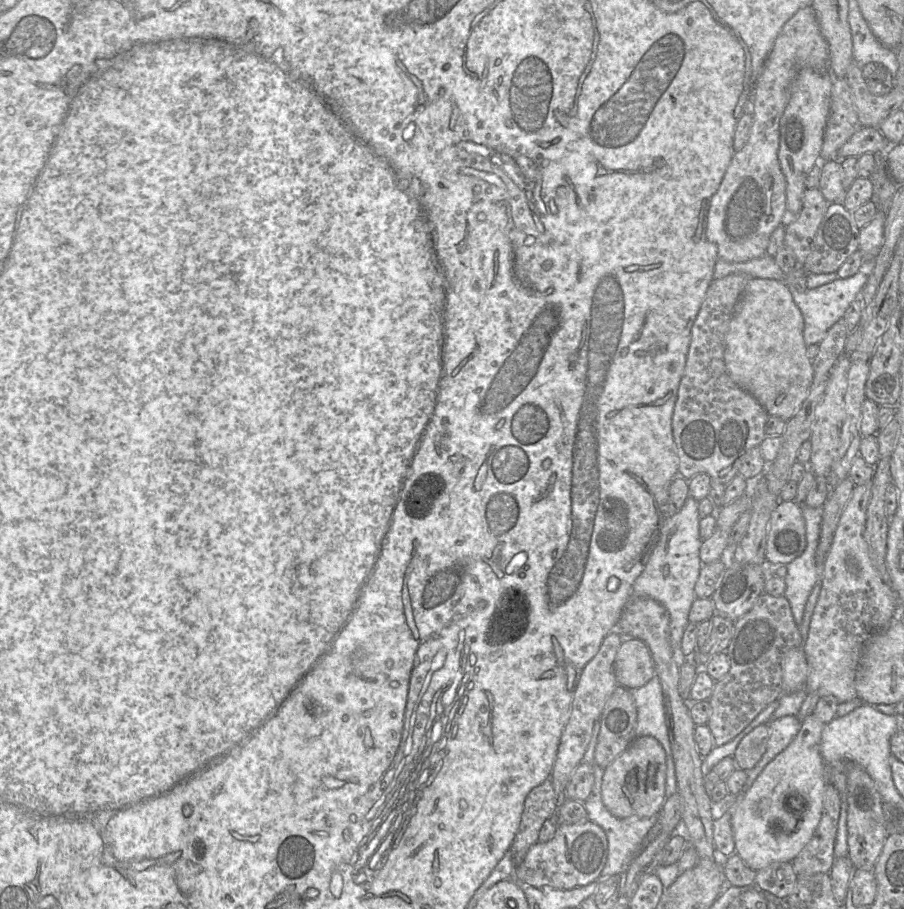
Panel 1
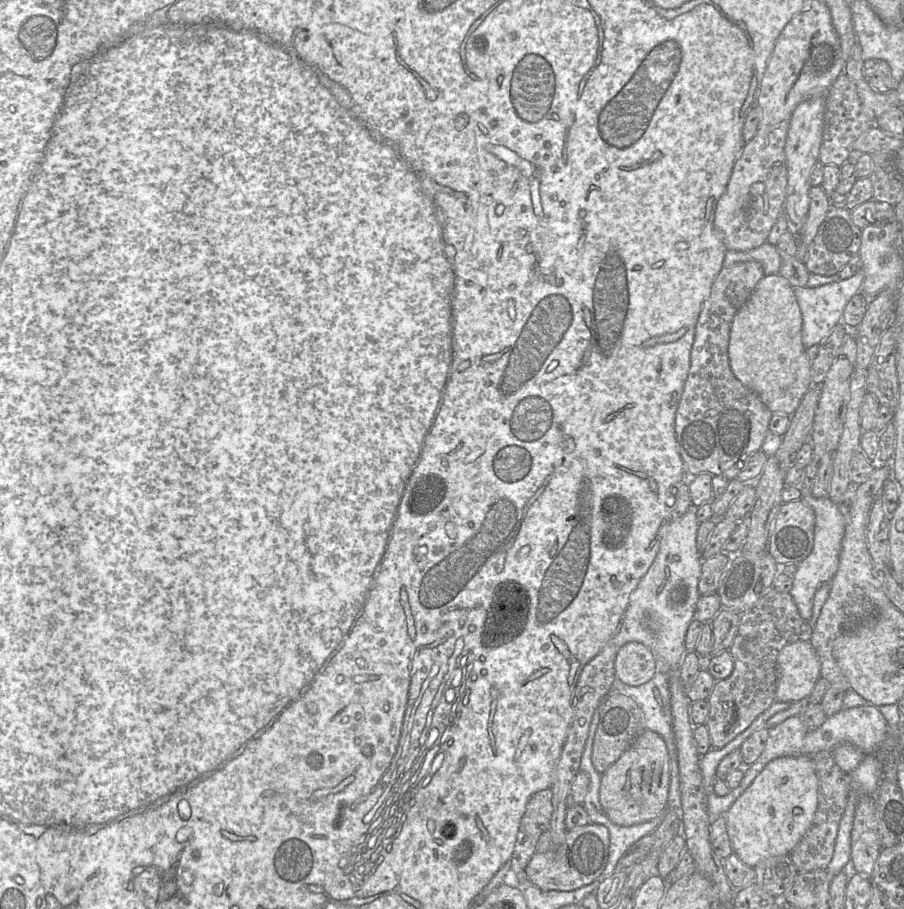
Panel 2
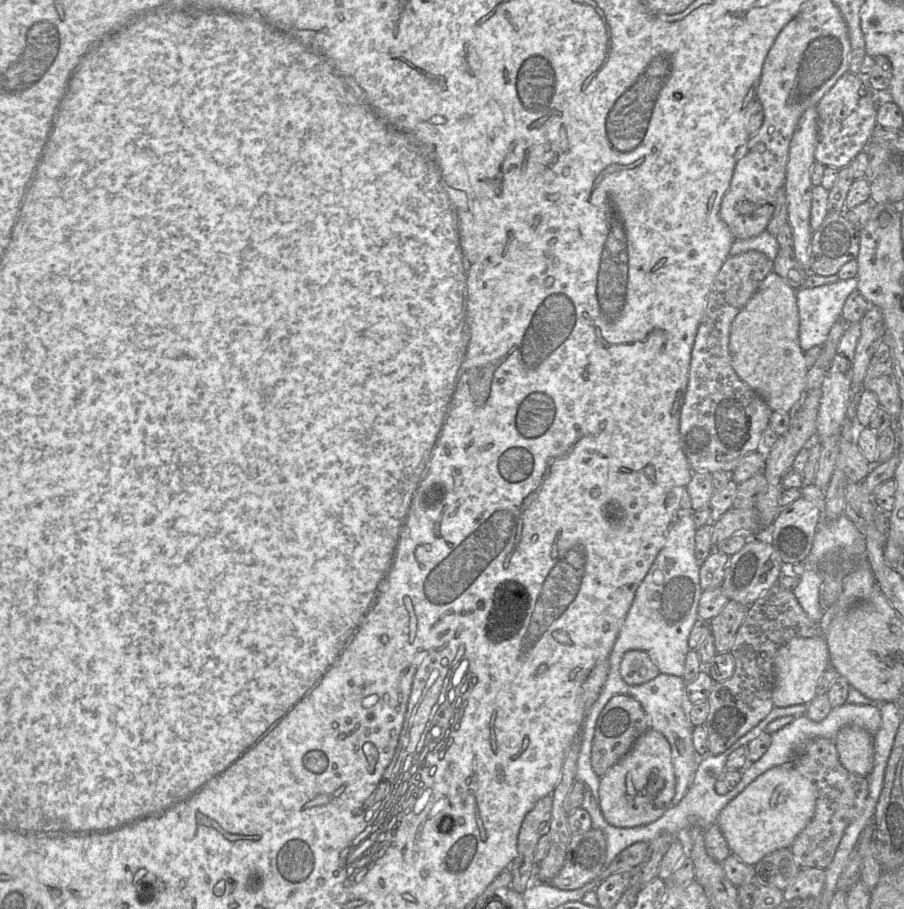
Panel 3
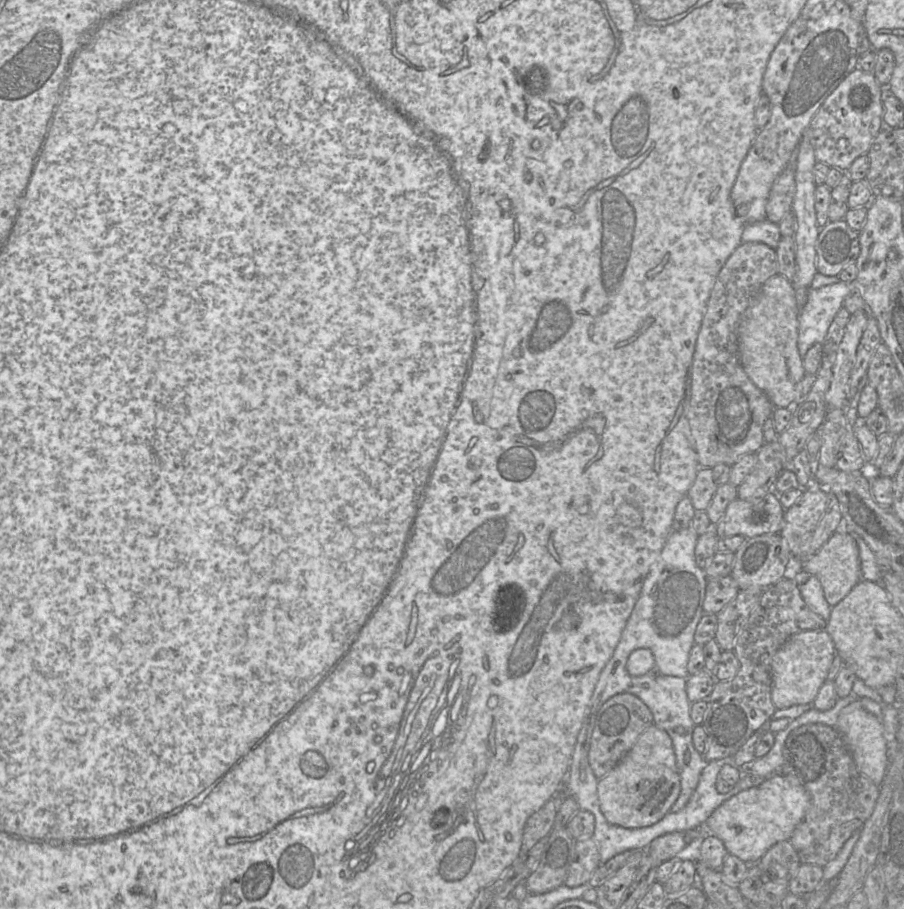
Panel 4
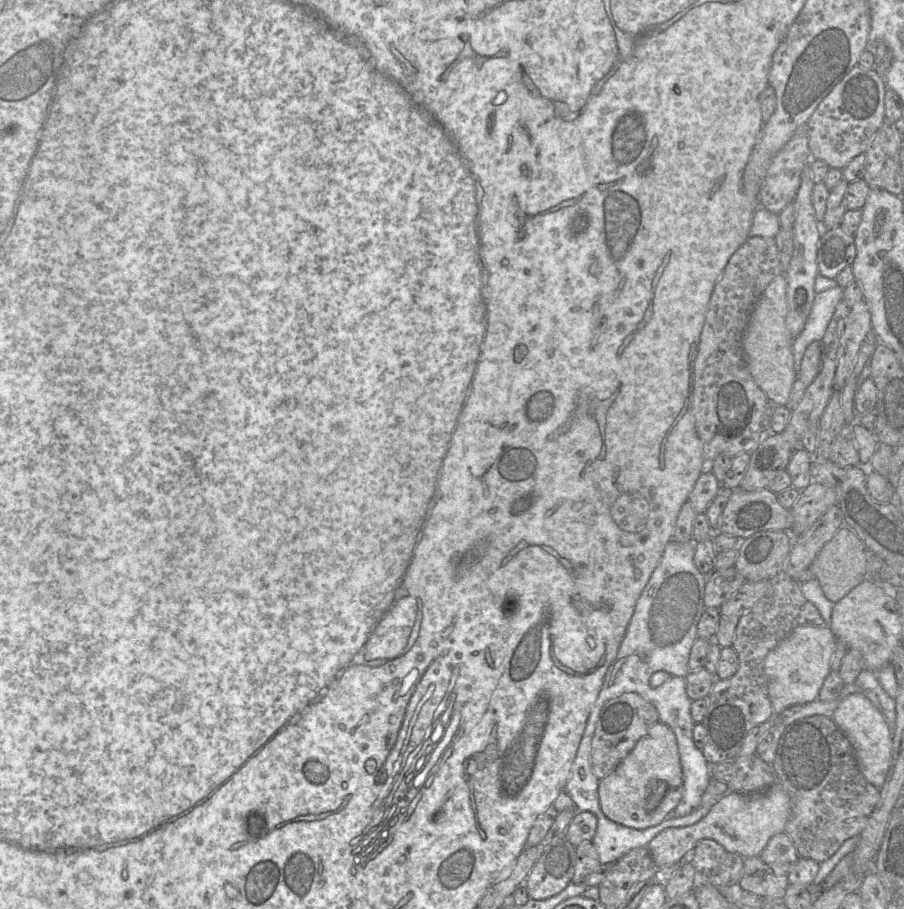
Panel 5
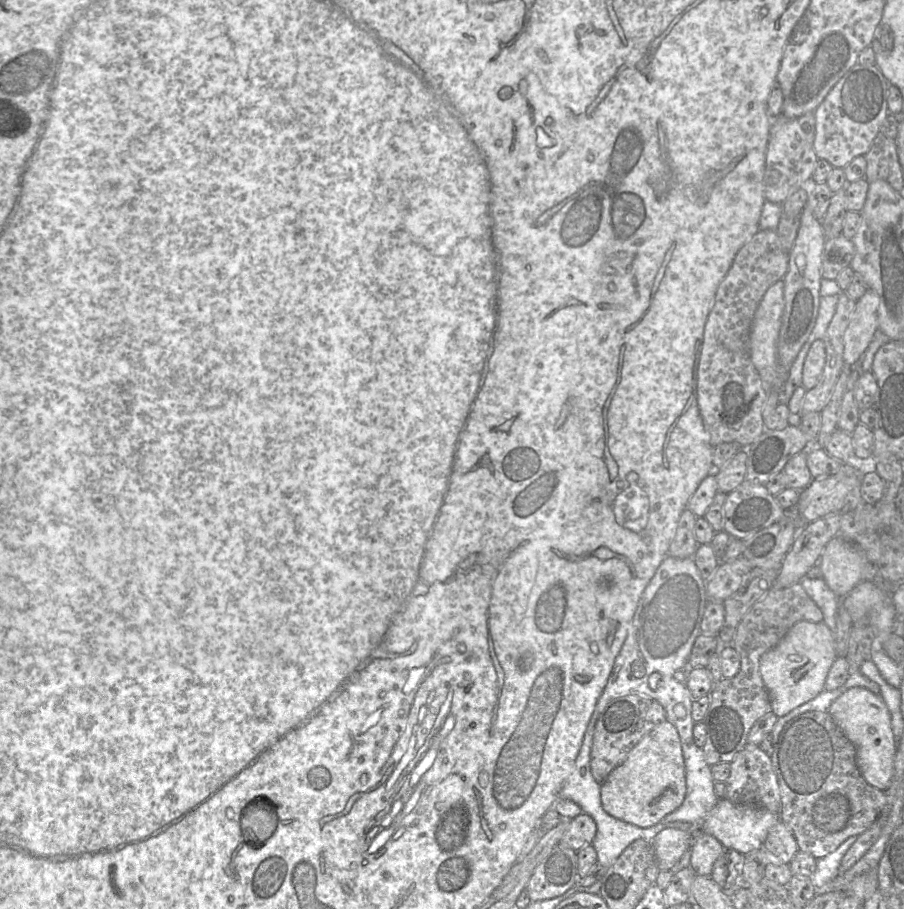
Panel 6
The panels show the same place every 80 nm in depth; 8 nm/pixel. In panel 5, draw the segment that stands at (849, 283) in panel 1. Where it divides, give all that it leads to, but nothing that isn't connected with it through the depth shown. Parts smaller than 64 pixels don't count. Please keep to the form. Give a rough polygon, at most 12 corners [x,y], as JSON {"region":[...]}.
{"region":[[844,288],[816,293],[792,343],[797,378],[805,350],[823,339]]}

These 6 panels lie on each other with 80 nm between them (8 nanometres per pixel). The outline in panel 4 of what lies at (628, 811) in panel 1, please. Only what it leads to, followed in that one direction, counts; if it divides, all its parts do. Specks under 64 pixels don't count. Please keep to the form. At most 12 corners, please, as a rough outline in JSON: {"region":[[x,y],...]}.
{"region":[[654,724],[597,785],[608,823],[660,821],[680,794]]}

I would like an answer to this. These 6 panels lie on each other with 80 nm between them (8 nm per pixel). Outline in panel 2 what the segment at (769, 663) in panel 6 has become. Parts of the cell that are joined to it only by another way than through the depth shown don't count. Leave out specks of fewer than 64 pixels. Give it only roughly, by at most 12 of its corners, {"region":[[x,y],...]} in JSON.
{"region":[[810,641],[777,657],[775,700],[807,700],[820,677]]}

